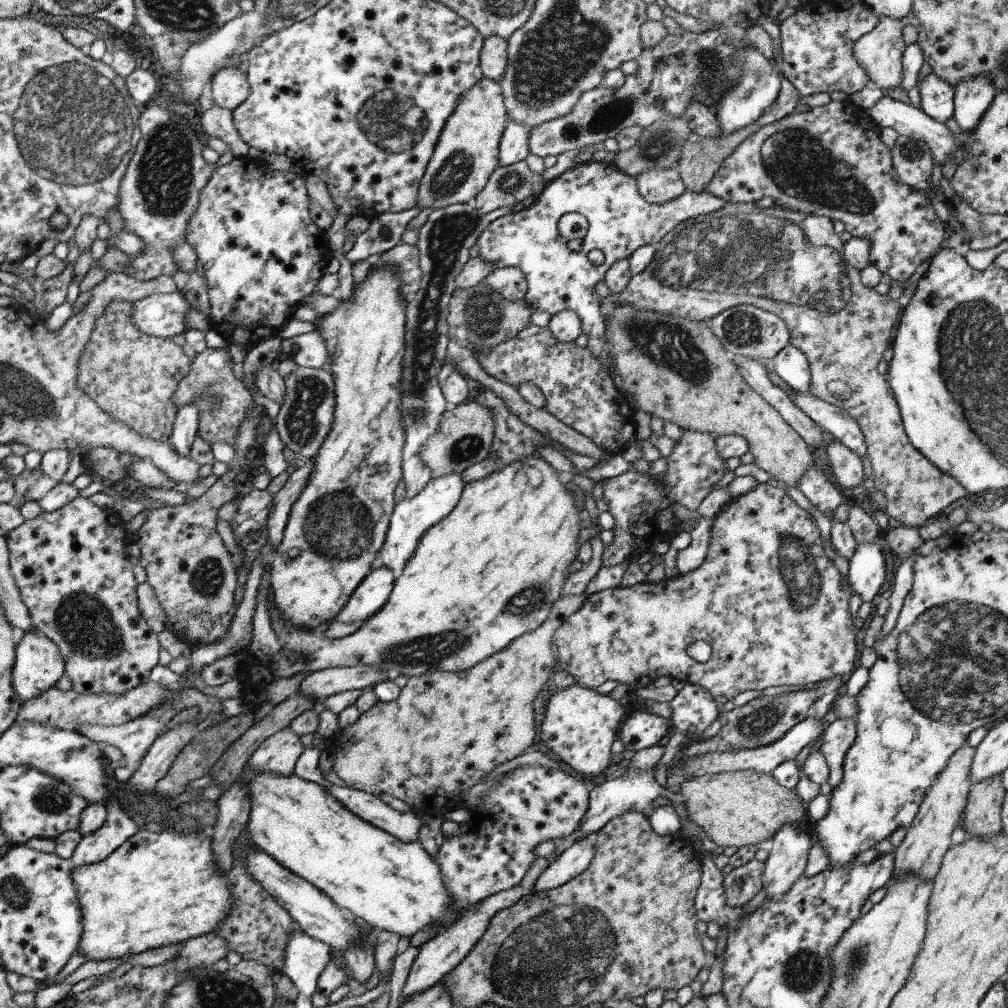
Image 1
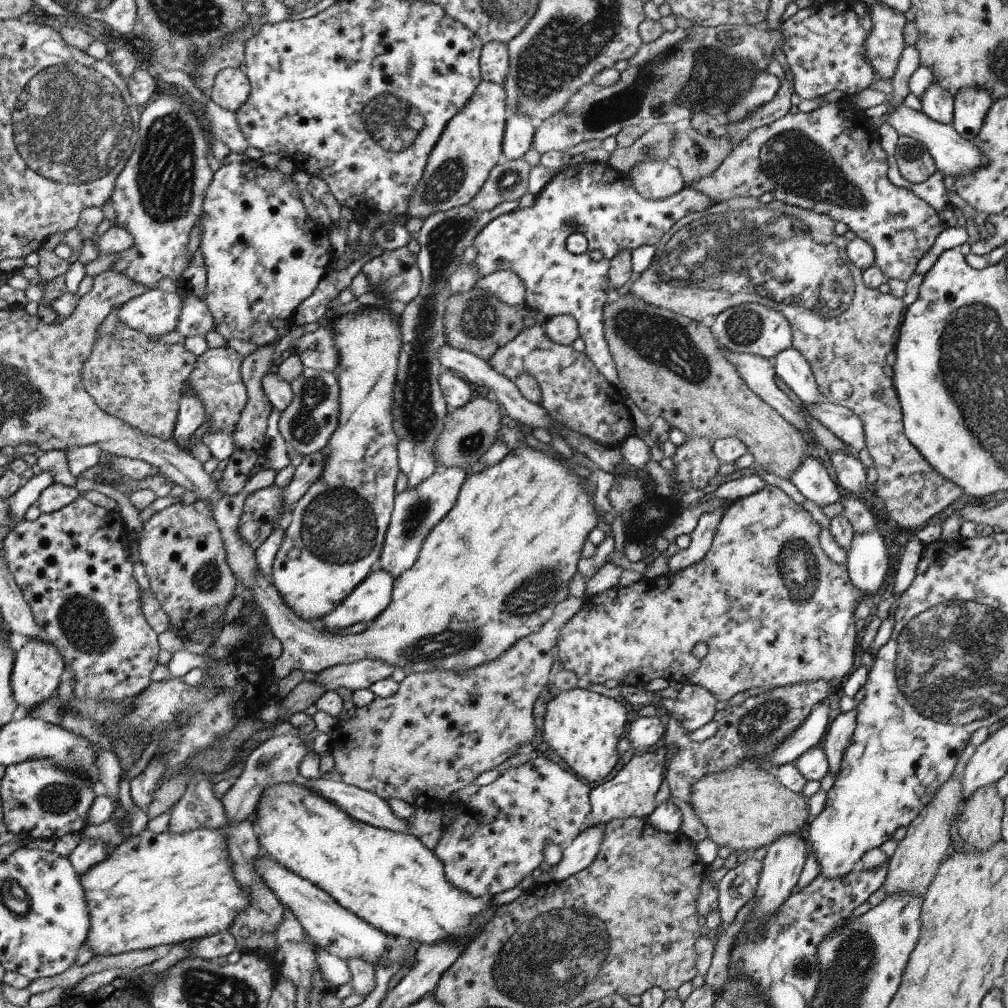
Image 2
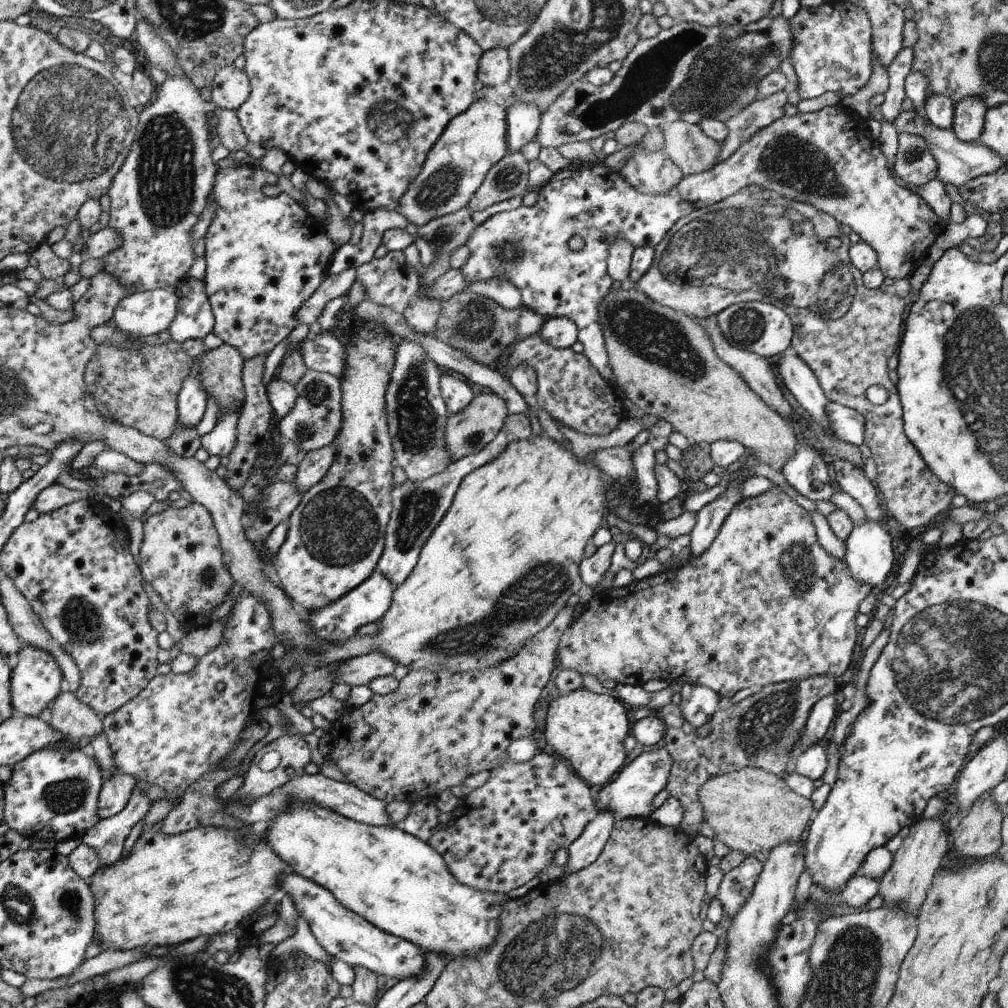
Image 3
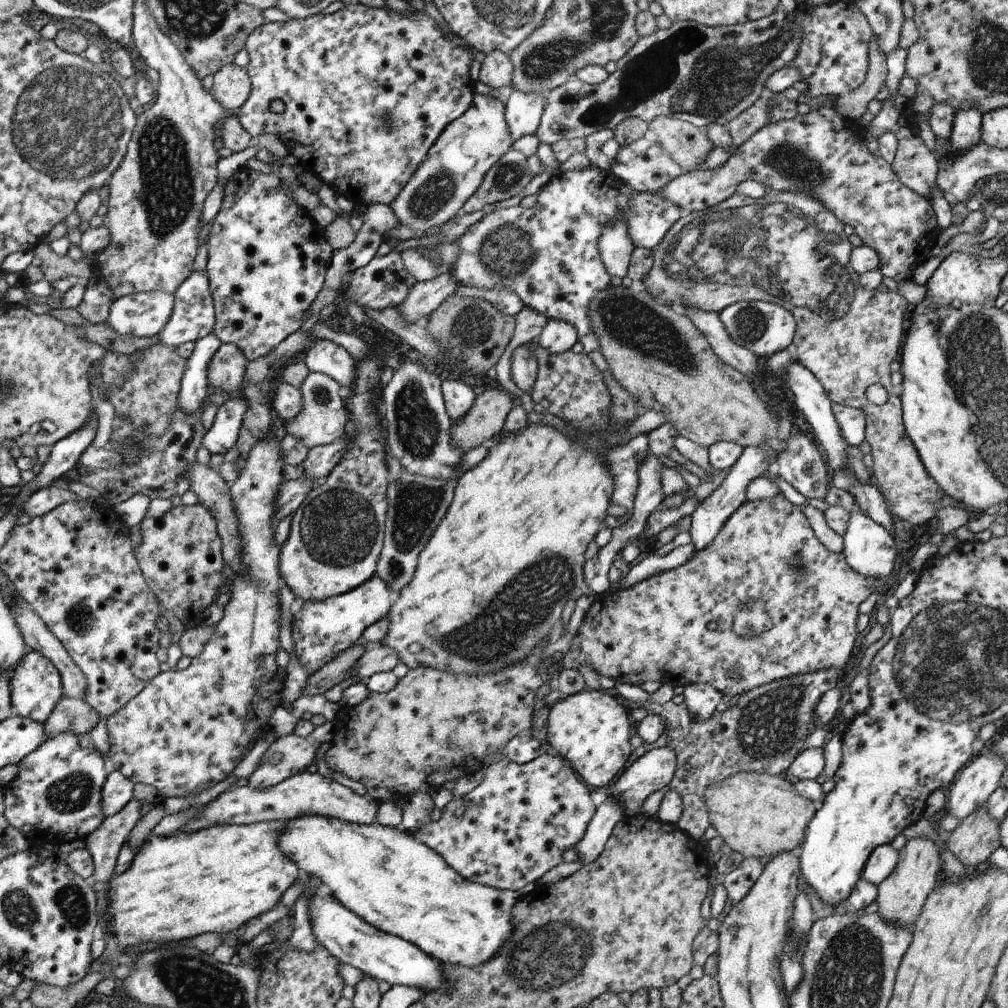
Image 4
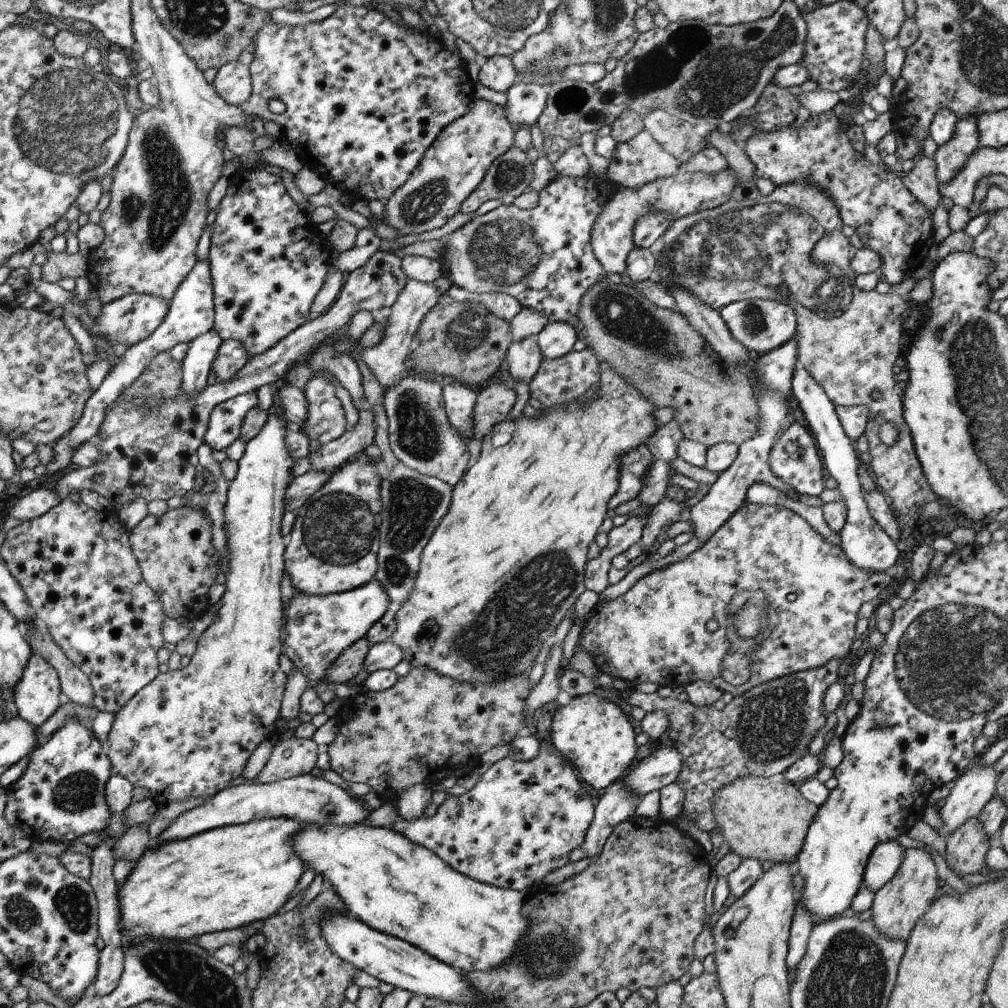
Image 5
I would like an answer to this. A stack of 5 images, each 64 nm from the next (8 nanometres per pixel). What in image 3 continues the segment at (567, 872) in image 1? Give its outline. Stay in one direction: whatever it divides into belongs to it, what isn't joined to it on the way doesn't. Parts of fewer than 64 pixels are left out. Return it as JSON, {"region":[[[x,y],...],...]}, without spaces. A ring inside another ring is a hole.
{"region":[[[608,810],[598,811],[596,818],[586,826],[583,834],[568,846],[568,862],[565,865],[568,873],[580,871],[600,857],[617,820]]]}

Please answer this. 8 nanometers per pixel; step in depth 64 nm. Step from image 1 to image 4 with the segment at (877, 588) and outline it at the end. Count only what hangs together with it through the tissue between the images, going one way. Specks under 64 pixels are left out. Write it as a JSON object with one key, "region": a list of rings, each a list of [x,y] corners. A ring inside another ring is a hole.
{"region":[[[856,502],[856,508],[849,514],[848,527],[842,538],[843,554],[850,568],[854,568],[861,576],[880,578],[880,580],[886,582],[892,574],[896,556],[898,556],[896,541],[893,535],[862,512],[858,502]]]}

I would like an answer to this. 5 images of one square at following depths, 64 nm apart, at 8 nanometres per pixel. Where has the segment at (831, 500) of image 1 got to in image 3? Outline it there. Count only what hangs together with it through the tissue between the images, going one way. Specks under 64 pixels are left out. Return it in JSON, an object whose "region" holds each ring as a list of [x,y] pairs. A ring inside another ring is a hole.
{"region":[[[815,442],[796,446],[796,454],[786,460],[781,472],[792,488],[811,501],[828,501],[835,492]]]}

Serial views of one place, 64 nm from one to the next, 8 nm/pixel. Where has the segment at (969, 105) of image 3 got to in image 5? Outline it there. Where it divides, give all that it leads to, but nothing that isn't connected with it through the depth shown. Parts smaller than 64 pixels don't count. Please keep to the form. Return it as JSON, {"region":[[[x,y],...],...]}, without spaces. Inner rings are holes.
{"region":[[[962,118],[956,124],[954,136],[939,146],[934,162],[936,164],[936,180],[939,186],[952,182],[960,170],[964,170],[964,164],[968,158],[978,149],[978,118]]]}

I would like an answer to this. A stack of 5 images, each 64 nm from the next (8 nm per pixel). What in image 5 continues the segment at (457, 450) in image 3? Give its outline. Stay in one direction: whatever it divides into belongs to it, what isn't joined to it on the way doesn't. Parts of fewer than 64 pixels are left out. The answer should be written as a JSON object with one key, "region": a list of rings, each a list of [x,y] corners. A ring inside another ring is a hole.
{"region":[[[504,382],[488,384],[488,387],[478,394],[476,406],[474,406],[476,430],[472,439],[481,442],[496,424],[509,419],[516,400],[516,391],[508,388]]]}

